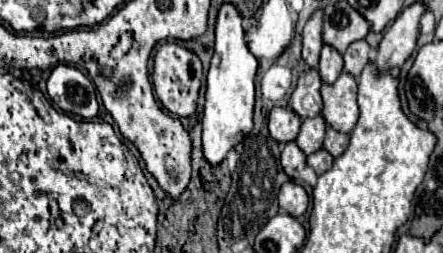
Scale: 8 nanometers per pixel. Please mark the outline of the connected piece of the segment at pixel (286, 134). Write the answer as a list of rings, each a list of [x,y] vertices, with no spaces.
[[[272,108],[270,116],[268,116],[268,128],[270,128],[270,136],[276,138],[276,142],[280,144],[288,144],[294,142],[298,136],[302,120],[290,110],[290,108]]]

